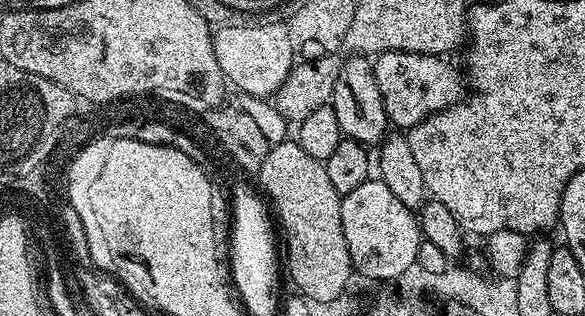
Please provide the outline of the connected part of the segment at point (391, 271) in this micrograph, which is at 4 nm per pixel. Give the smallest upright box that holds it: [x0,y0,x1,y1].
[340,177,423,279]

